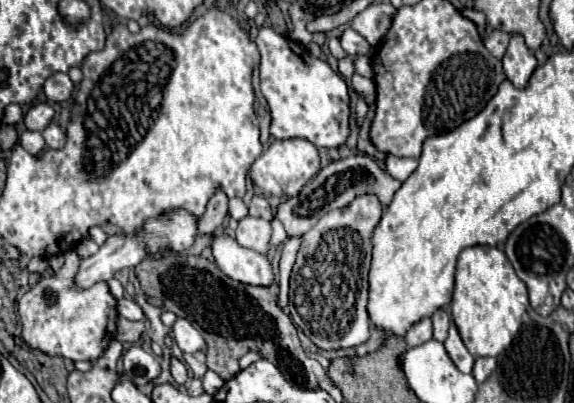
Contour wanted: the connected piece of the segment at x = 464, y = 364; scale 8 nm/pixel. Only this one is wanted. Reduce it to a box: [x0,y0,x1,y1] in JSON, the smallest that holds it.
[444,323,474,373]

